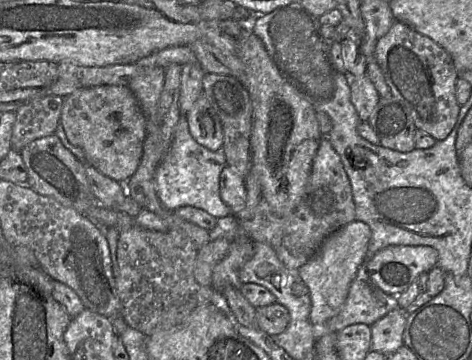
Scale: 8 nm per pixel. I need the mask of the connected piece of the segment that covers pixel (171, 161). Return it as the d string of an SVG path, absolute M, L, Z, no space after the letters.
M181 115L175 127L171 145L160 162L154 177L158 199L169 211L183 206L201 209L216 218L231 215L220 196L220 174L227 165L222 147L211 151L194 140L189 132L186 115Z

